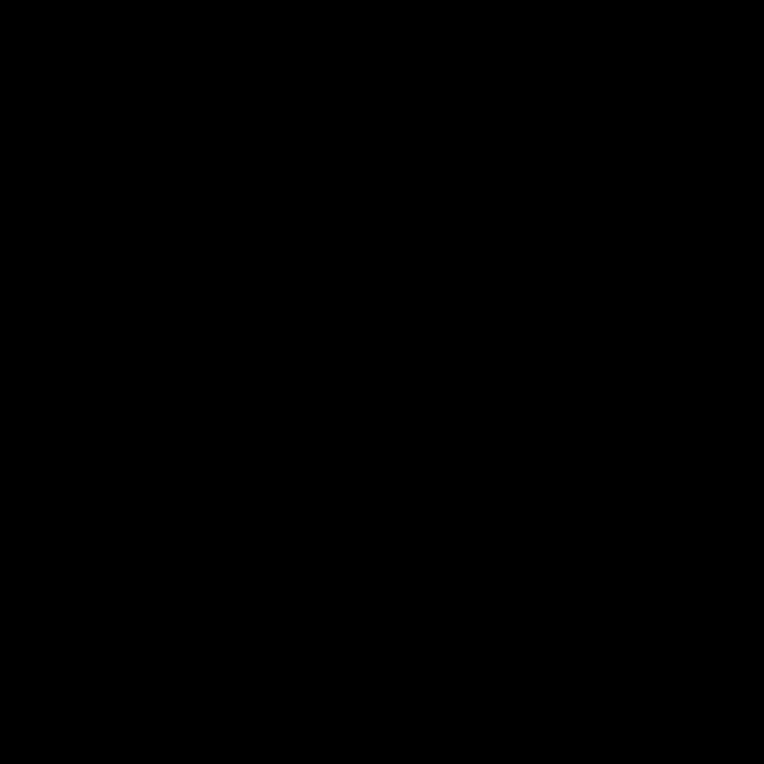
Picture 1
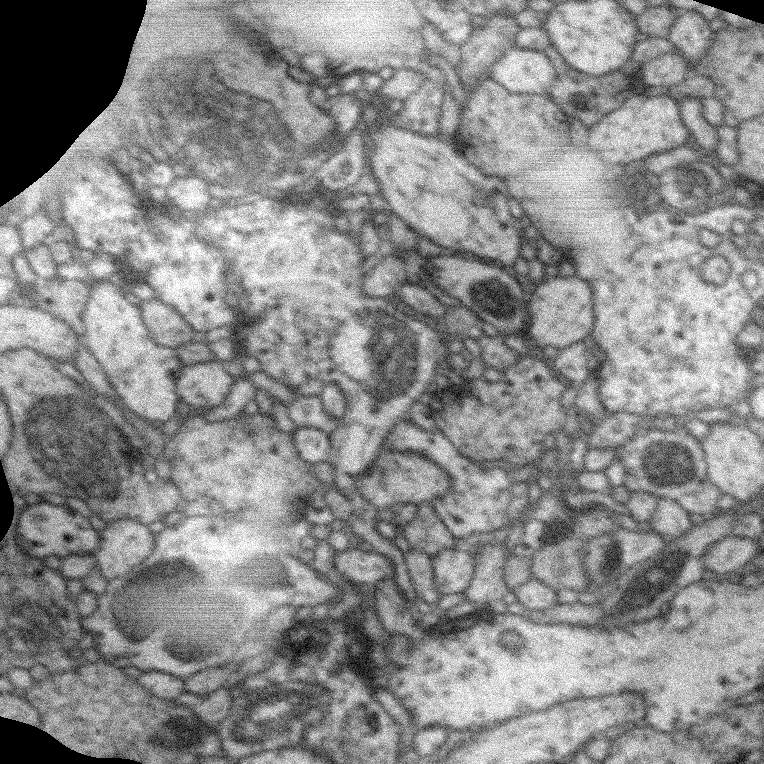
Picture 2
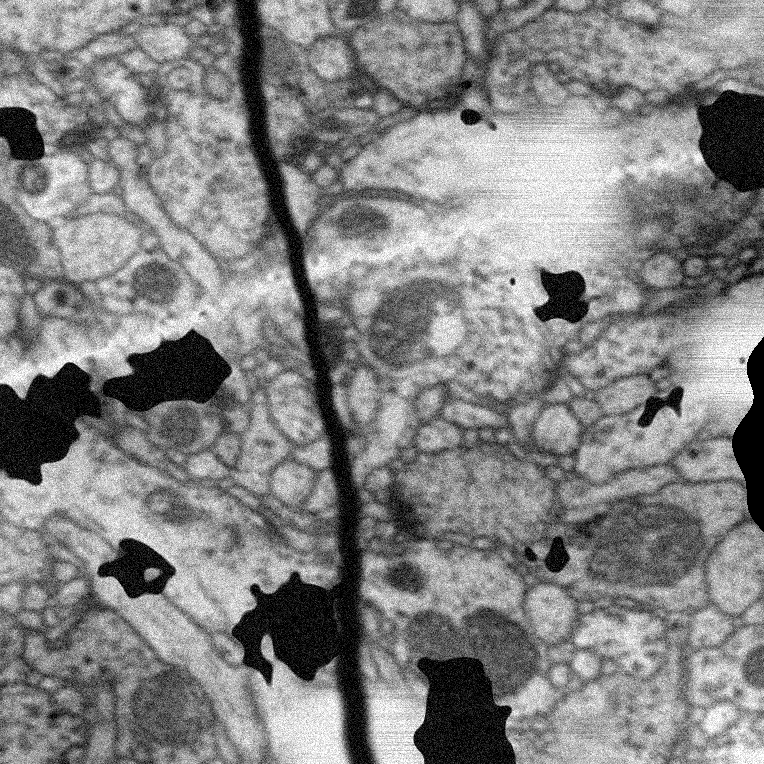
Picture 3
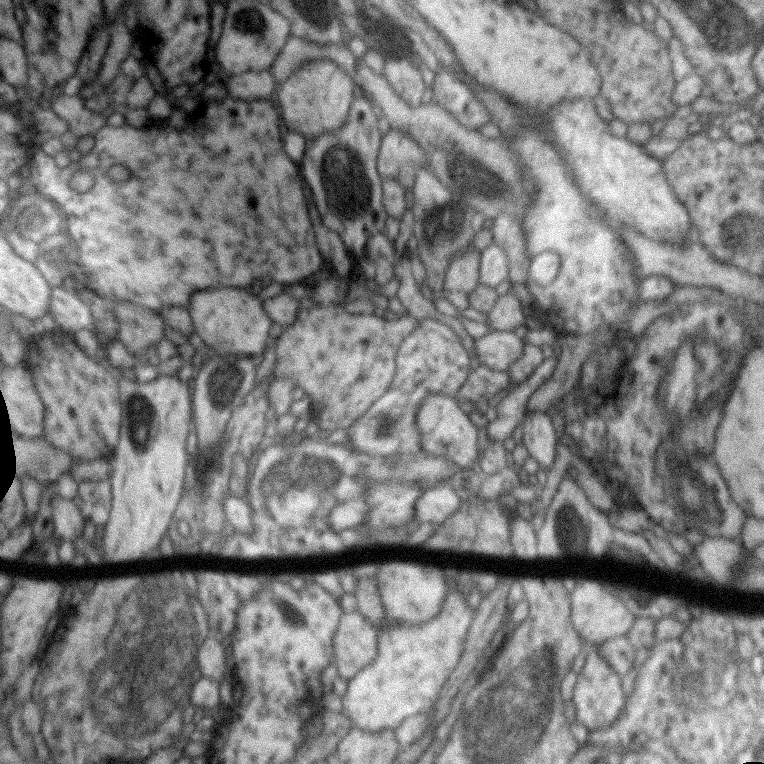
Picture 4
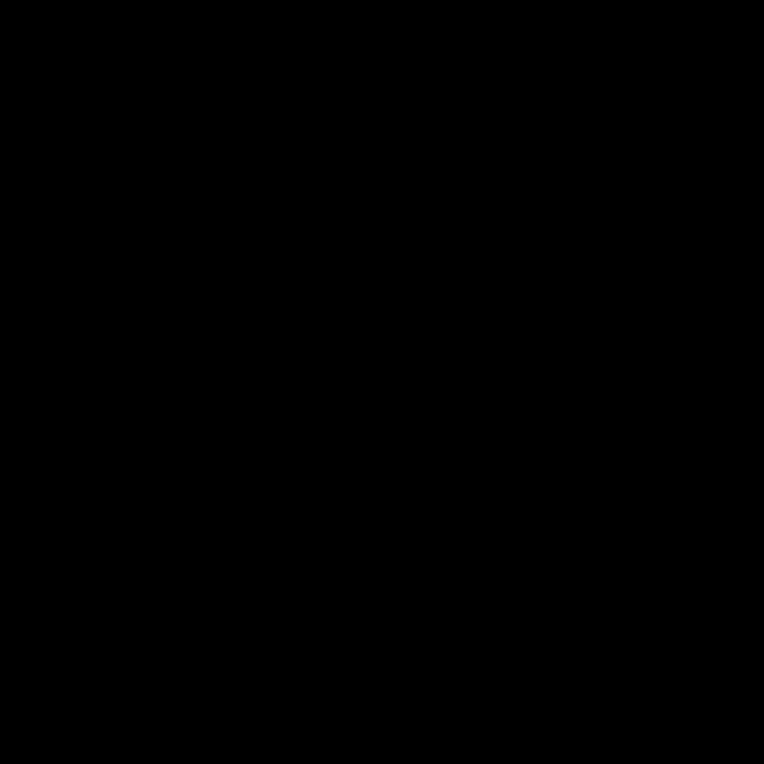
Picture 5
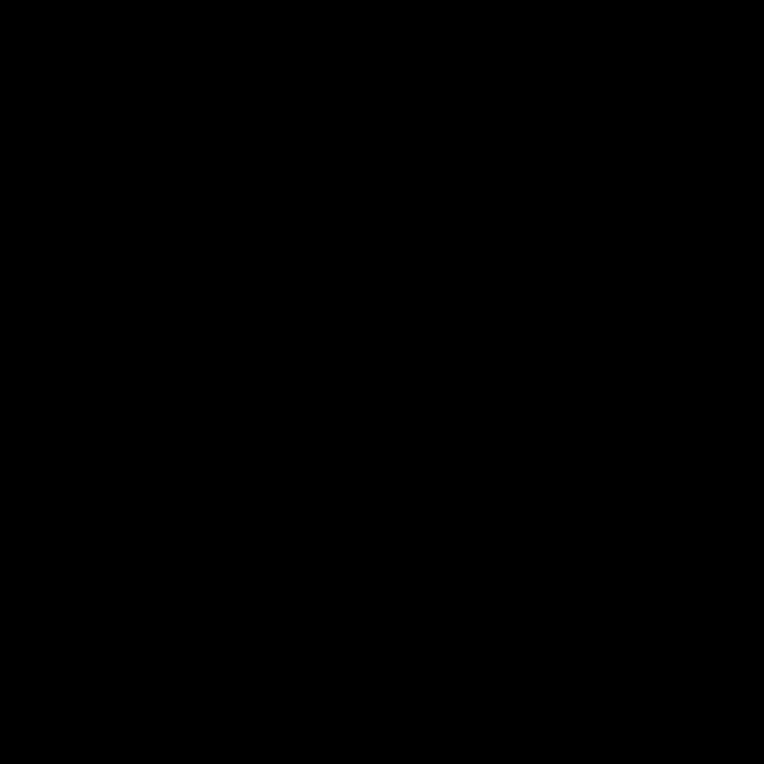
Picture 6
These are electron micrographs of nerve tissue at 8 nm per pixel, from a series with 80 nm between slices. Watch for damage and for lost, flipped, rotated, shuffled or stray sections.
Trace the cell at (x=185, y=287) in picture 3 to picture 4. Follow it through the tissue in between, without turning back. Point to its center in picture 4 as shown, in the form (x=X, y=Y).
(x=346, y=185)

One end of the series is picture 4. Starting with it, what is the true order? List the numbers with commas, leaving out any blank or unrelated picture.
4, 2, 3

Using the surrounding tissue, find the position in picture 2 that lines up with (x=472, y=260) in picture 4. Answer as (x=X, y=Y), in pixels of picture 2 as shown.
(x=557, y=579)

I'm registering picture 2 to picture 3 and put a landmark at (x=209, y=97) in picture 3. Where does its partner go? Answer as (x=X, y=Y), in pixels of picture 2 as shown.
(x=715, y=283)

